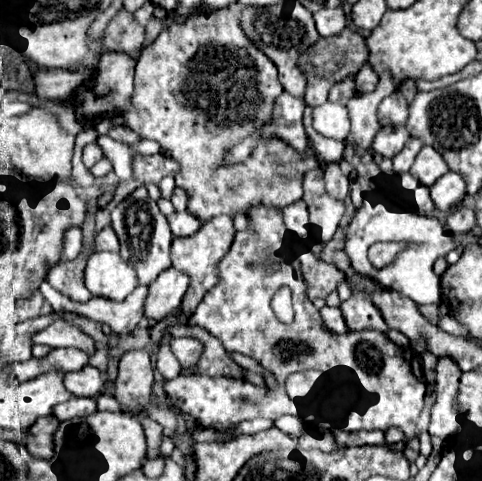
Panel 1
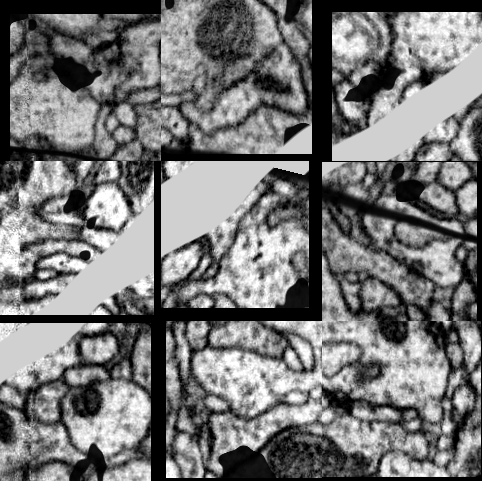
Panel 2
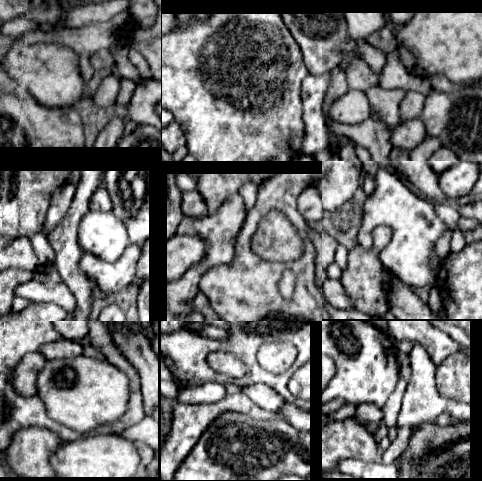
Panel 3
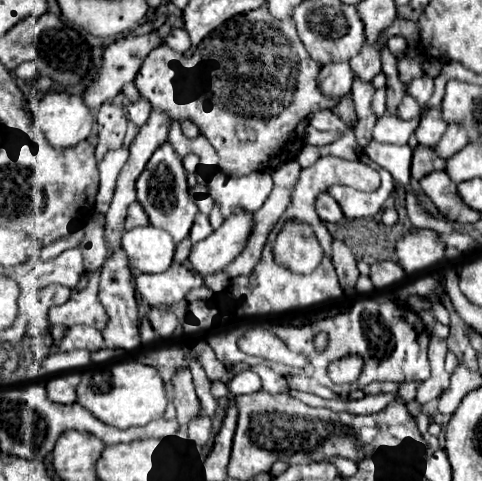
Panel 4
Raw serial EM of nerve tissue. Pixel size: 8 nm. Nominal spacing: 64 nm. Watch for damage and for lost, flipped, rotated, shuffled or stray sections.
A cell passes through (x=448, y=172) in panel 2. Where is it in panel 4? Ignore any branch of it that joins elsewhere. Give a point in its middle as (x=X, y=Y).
(x=474, y=161)

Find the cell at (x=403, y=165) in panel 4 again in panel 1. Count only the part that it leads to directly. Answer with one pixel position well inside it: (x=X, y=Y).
(x=378, y=220)

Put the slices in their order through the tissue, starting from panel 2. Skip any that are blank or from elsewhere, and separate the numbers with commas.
2, 1, 3, 4

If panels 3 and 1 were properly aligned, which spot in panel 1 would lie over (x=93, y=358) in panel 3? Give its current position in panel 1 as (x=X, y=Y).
(x=110, y=413)

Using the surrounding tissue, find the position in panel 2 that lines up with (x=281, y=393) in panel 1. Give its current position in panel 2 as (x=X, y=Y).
(x=312, y=365)

